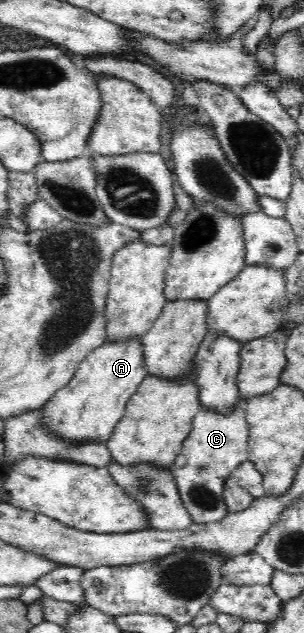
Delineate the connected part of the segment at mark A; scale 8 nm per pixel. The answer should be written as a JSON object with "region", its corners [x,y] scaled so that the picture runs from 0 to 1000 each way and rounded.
{"region":[[[408,536],[408,539],[349,539],[342,545],[309,550],[257,577],[243,596],[224,603],[224,608],[174,621],[164,633],[138,640],[138,673],[151,679],[191,686],[197,692],[243,698],[243,701],[273,701],[336,695],[352,698],[382,670],[408,656],[418,633],[438,621],[447,621],[454,610],[484,594],[480,575],[474,575],[474,550],[467,536]]]}

